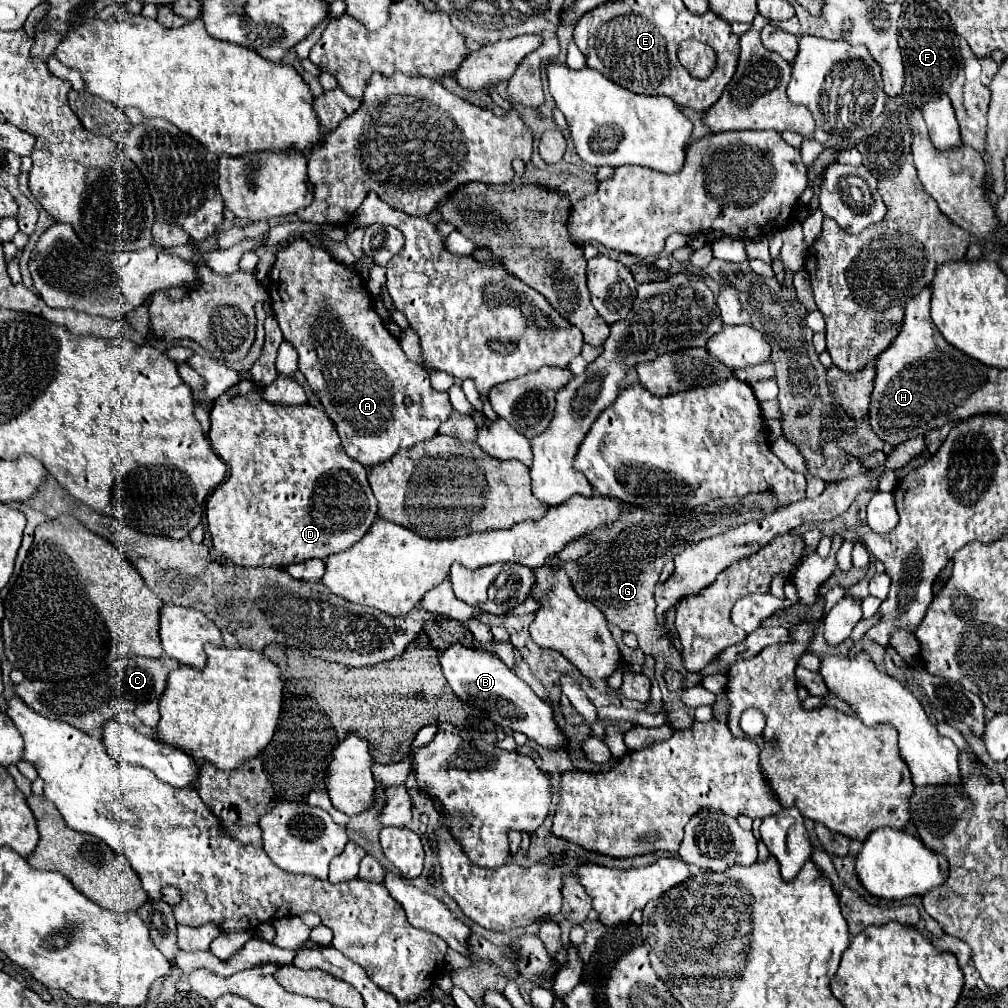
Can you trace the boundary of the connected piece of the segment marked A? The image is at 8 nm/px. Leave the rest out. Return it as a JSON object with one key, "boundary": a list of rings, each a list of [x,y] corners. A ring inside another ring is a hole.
{"boundary":[[[296,240],[296,242],[290,244],[288,248],[278,250],[276,262],[274,262],[274,266],[272,266],[270,274],[268,274],[268,290],[270,290],[270,298],[272,298],[274,318],[276,318],[280,330],[282,330],[282,334],[284,334],[284,340],[290,342],[290,344],[296,348],[296,352],[298,352],[298,370],[300,370],[300,372],[304,374],[304,378],[308,380],[312,392],[320,398],[320,402],[322,402],[322,406],[324,406],[324,412],[326,412],[328,418],[334,422],[336,432],[338,432],[338,436],[340,436],[340,440],[342,440],[342,446],[344,446],[346,454],[348,454],[352,460],[360,462],[364,468],[372,468],[372,466],[376,466],[376,464],[382,464],[382,462],[390,460],[398,450],[408,450],[408,448],[412,448],[416,442],[430,440],[430,438],[438,432],[438,426],[450,418],[450,414],[452,414],[452,404],[450,404],[450,400],[448,400],[448,394],[436,392],[436,390],[430,386],[430,376],[428,376],[428,372],[426,372],[424,368],[420,368],[416,362],[410,362],[410,360],[406,358],[406,354],[402,352],[398,340],[390,336],[390,332],[384,328],[382,320],[380,320],[378,314],[374,312],[374,308],[372,308],[372,298],[370,298],[370,294],[368,294],[366,288],[364,288],[364,280],[358,276],[358,272],[356,272],[354,268],[348,268],[348,266],[336,262],[326,250],[314,248],[314,246],[310,246],[306,240]],[[406,396],[412,398],[412,406],[406,406],[406,404],[404,404],[404,398],[406,398]]]}

